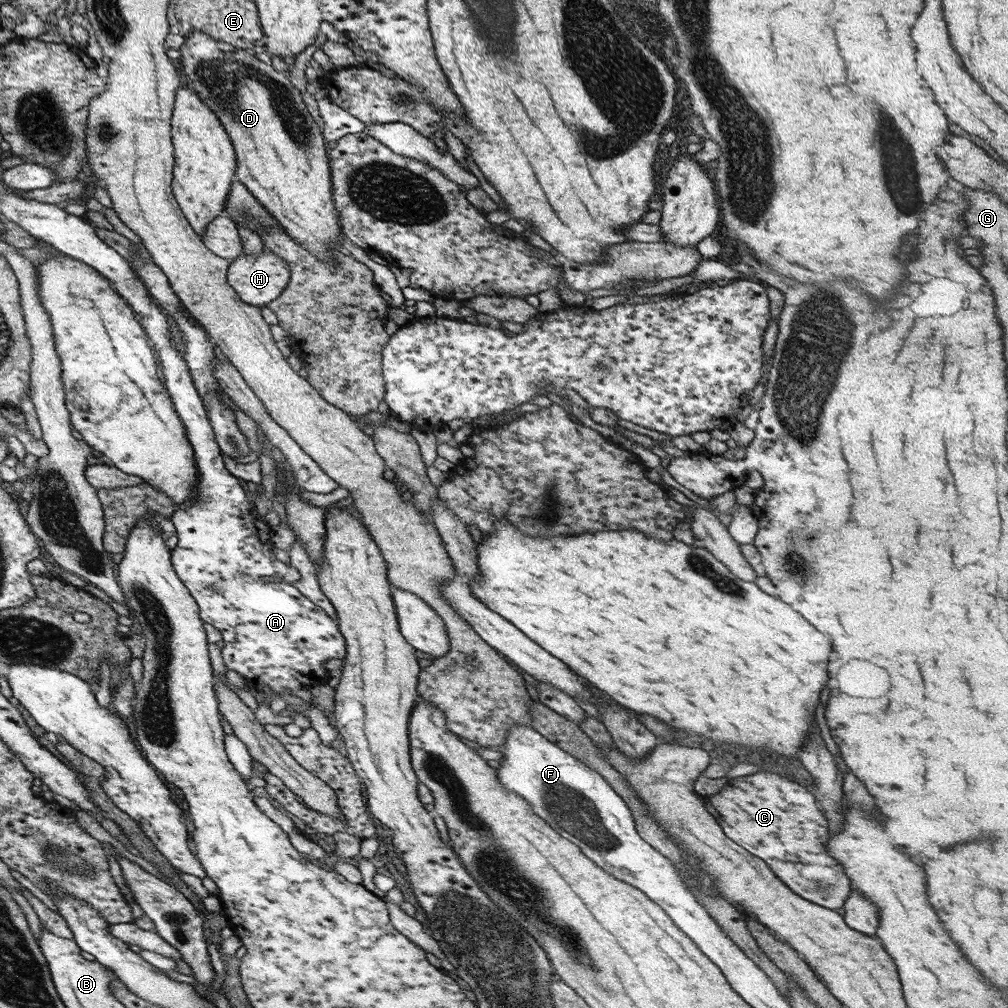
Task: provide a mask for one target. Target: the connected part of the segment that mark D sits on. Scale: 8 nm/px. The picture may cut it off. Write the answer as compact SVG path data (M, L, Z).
M192 33L178 50L183 74L203 104L217 116L231 141L235 153L237 181L271 214L283 232L319 262L333 262L329 250L340 244L341 223L331 199L331 176L327 145L317 122L307 113L299 90L272 65L259 61L250 51L235 49L230 44L212 40L202 33Z

